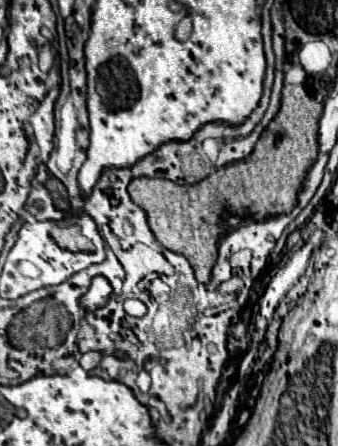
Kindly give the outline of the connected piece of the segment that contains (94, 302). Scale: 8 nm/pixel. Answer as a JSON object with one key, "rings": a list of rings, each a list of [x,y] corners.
{"rings":[[[96,276],[96,278],[90,282],[90,286],[88,286],[88,292],[80,298],[80,306],[82,306],[86,312],[94,312],[94,310],[106,306],[110,296],[112,296],[112,286],[110,286],[108,278]]]}

